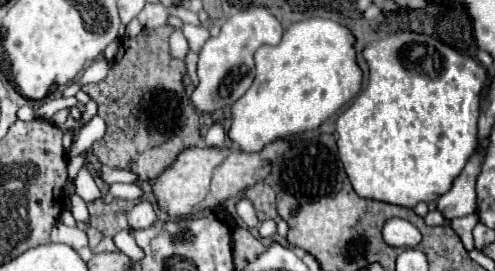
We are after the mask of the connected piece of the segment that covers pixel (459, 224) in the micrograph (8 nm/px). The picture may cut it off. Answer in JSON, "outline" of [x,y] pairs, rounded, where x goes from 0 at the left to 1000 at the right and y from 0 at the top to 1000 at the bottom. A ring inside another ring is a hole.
{"outline":[[[954,786],[954,793],[941,793],[941,801],[929,801],[929,808],[917,808],[913,815],[913,845],[929,867],[937,911],[945,926],[958,919],[958,882],[954,882],[954,845],[958,830],[966,823],[966,786]]]}

